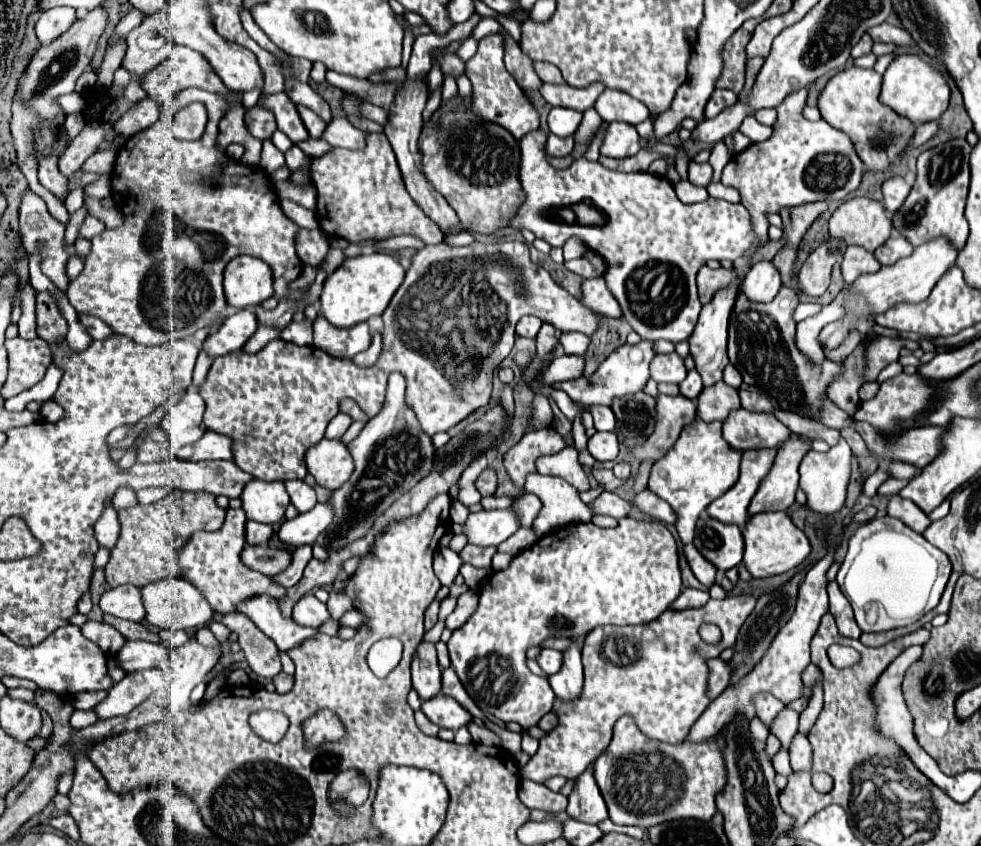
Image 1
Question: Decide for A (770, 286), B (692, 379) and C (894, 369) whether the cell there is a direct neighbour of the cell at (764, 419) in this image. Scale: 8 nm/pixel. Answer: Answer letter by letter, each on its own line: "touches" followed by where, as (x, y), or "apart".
A: apart
B: apart
C: apart

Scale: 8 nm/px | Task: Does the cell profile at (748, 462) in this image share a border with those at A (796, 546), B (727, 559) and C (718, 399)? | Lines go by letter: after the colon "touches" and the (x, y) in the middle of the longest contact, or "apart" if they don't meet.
A: touches (745, 523)
B: touches (722, 521)
C: apart

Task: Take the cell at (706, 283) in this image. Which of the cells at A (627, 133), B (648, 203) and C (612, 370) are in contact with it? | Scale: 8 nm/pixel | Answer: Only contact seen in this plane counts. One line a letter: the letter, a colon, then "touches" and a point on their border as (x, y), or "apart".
A: apart
B: touches (696, 284)
C: apart

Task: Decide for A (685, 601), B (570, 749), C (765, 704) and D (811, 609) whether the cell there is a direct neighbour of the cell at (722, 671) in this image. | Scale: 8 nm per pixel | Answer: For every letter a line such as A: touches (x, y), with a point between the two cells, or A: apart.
A: apart
B: touches (709, 674)
C: apart
D: touches (721, 692)

